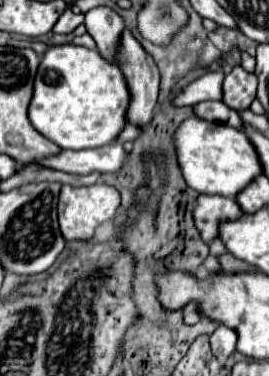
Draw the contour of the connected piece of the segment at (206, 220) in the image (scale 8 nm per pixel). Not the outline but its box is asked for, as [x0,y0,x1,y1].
[193,194,243,242]

